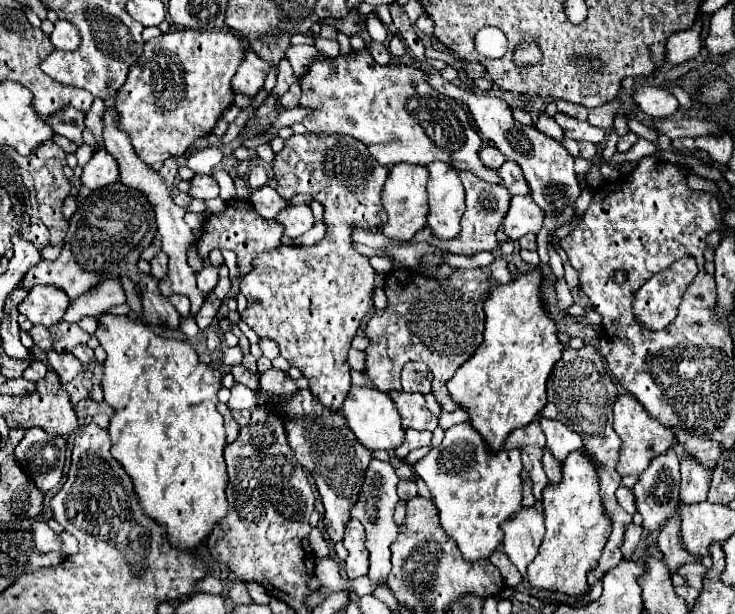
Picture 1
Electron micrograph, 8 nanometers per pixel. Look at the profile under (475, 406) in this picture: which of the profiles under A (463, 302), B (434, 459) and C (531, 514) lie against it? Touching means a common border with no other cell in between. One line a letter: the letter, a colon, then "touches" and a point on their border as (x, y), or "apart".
A: touches (477, 346)
B: touches (483, 439)
C: apart

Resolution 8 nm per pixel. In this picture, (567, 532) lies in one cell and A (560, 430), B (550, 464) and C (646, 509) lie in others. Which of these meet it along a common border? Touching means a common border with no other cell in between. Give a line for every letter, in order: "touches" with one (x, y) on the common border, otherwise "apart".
A: touches (570, 453)
B: touches (560, 479)
C: apart

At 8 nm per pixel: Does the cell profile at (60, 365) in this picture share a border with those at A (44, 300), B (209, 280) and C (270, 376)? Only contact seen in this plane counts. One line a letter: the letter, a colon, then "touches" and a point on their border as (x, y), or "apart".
A: apart
B: apart
C: apart

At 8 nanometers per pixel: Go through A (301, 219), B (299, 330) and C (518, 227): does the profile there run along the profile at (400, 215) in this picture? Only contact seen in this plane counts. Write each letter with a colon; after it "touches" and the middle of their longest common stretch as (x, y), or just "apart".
A: apart
B: touches (381, 200)
C: apart

